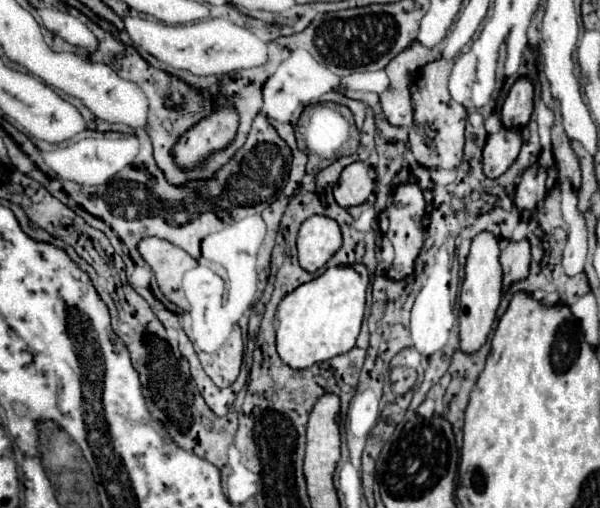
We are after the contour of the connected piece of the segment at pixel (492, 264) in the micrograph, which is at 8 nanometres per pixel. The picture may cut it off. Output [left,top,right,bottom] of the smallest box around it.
[459,231,503,351]

